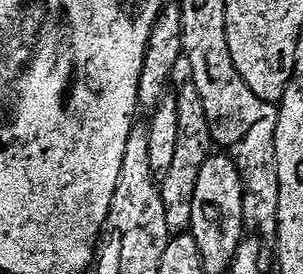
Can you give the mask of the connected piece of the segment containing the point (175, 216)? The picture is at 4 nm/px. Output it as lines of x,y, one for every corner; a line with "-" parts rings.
185,82
181,89
175,92
177,98
177,113
179,114
177,140
175,151
171,157
171,166
160,173
159,187
163,198
163,215
167,218
170,233
186,231
191,222
191,198
195,194
195,182
199,178
199,166
211,154
214,147
213,139
207,126
207,113
203,111
203,101
199,98
199,90
191,82

